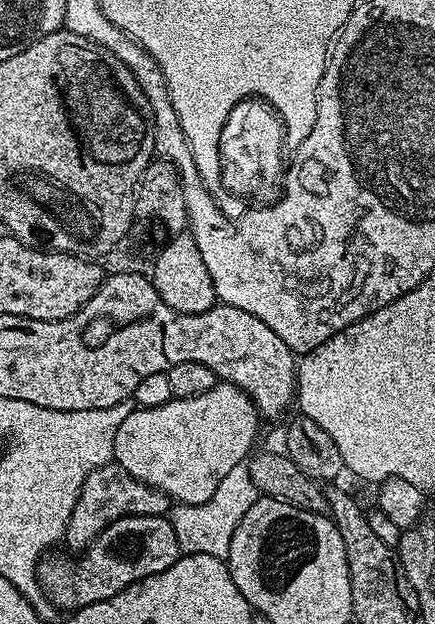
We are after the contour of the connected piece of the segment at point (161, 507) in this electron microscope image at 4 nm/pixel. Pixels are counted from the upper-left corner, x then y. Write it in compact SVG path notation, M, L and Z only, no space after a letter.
M114 464L98 466L85 480L85 484L77 496L73 516L69 516L65 546L76 552L82 552L109 524L113 524L125 516L153 516L154 514L163 516L172 509L172 506L173 503L166 494L129 476L129 472L125 472L120 466Z

